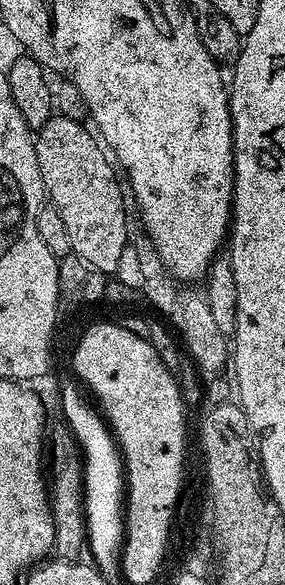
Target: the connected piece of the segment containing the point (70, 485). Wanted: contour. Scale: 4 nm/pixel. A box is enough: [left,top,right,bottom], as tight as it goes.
[50,426,89,561]

